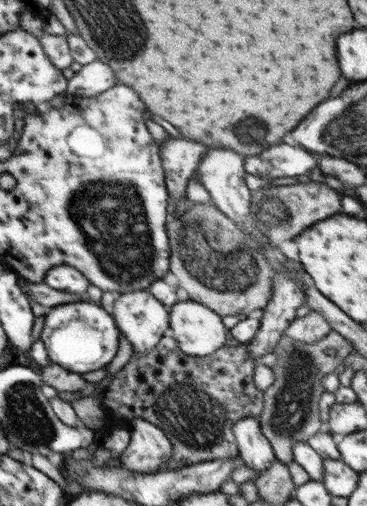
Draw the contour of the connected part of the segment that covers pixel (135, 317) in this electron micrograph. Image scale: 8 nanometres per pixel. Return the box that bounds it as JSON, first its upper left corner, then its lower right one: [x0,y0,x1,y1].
[113,290,169,352]

